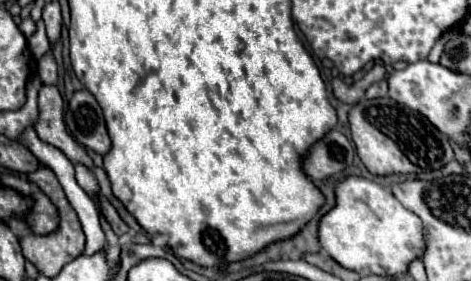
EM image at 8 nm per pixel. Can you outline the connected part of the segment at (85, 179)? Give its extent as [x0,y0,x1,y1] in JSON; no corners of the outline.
[76,166,98,194]

